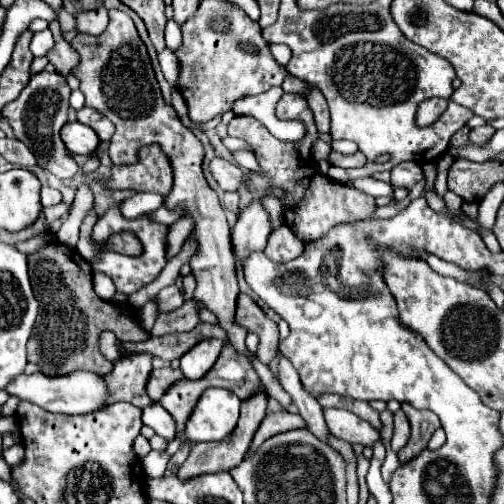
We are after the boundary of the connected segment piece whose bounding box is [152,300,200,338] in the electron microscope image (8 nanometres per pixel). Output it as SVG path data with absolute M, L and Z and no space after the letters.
M188 300L172 312L160 312L154 322L152 336L158 338L158 336L174 334L174 332L190 332L198 322L200 322L198 320L198 306L194 300Z

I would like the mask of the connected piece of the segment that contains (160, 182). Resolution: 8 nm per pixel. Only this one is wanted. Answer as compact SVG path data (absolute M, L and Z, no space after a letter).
M158 144L144 146L140 150L140 160L134 166L112 166L112 176L106 182L116 190L136 190L136 192L158 192L168 194L172 188L172 166L168 156L164 156Z

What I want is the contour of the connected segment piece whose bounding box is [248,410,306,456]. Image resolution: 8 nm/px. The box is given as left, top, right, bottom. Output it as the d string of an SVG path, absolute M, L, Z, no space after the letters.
M276 412L276 414L268 414L266 420L260 424L260 428L256 430L254 434L254 440L252 440L252 446L248 450L248 456L252 456L256 452L256 448L270 436L278 434L278 432L284 432L284 430L292 430L292 428L304 428L304 420L302 416L298 414L290 414L290 412Z

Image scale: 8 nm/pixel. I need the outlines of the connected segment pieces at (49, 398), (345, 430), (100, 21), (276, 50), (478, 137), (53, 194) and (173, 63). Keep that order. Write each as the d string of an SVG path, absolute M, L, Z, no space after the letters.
M42 372L36 374L20 374L12 384L6 388L8 394L14 394L22 400L28 400L32 404L38 404L44 410L60 412L60 414L88 414L98 408L106 406L106 384L102 384L102 376L94 372L72 372L68 376L44 376Z
M326 408L324 418L332 436L342 438L350 444L362 444L366 448L372 448L376 442L380 442L380 432L348 410Z
M96 8L96 10L90 10L90 12L80 12L80 14L76 14L76 22L78 22L78 26L76 26L78 32L98 36L108 26L108 10Z
M271 44L270 51L274 59L284 67L288 64L292 56L291 50L284 44Z
M484 124L484 126L480 126L480 128L472 128L470 130L470 140L472 142L478 142L478 144L482 144L484 140L488 142L490 140L490 136L494 134L495 129L490 126L490 124Z
M43 186L40 194L44 208L57 205L62 201L61 193L54 188L50 188L50 186Z
M166 48L162 54L158 54L158 60L160 60L160 68L164 72L164 78L168 80L170 86L176 88L178 86L178 78L180 78L180 62L178 62L176 54Z

